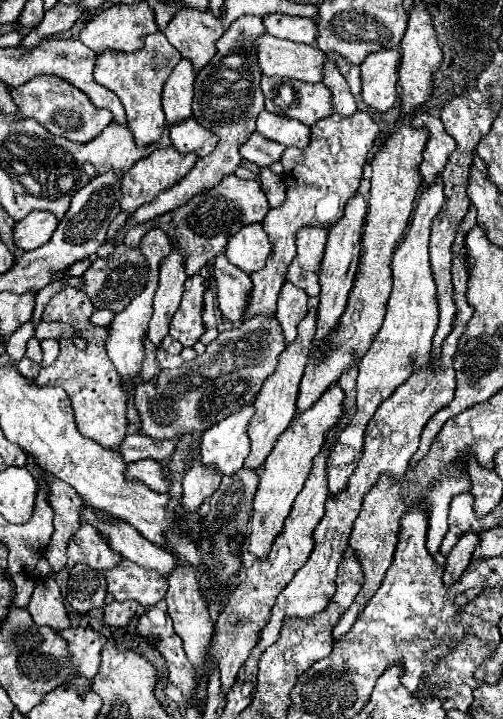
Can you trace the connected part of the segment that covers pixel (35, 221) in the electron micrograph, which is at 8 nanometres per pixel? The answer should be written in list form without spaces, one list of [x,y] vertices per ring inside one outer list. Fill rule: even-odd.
[[[33,210],[27,214],[21,222],[15,222],[13,228],[13,240],[19,250],[35,250],[37,246],[43,246],[53,236],[53,230],[57,228],[57,218],[43,210]]]

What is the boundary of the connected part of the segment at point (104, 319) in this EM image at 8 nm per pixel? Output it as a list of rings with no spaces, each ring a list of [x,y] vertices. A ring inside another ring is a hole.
[[[95,310],[95,314],[91,316],[91,324],[95,324],[95,326],[109,326],[113,318],[115,318],[115,314],[111,314],[109,310]]]

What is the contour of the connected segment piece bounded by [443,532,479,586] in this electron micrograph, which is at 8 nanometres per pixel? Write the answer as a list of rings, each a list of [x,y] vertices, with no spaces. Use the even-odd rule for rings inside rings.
[[[473,532],[463,534],[461,540],[453,546],[453,550],[447,554],[445,574],[443,574],[445,586],[451,586],[453,582],[457,582],[457,578],[465,572],[465,568],[467,568],[469,562],[471,562],[473,550],[477,548],[477,542],[479,542],[477,534],[473,534]]]

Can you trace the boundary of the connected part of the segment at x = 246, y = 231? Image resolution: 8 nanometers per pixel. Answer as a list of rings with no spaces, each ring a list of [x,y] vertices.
[[[257,222],[241,228],[229,240],[225,256],[233,266],[241,268],[247,274],[253,274],[265,266],[269,252],[271,252],[269,236],[265,234],[263,226]]]

